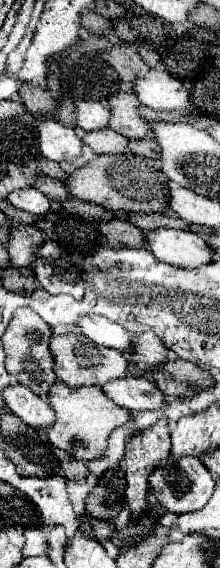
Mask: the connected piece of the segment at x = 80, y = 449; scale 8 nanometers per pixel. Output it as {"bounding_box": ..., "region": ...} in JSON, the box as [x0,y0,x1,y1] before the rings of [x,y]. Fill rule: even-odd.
{"bounding_box":[46,380,130,462],"region":[[[56,380],[48,392],[48,402],[52,410],[56,412],[54,424],[46,428],[46,436],[50,444],[66,450],[70,456],[82,462],[102,456],[110,432],[116,426],[126,424],[130,418],[130,412],[124,408],[118,408],[112,400],[106,400],[106,396],[102,396],[102,390],[98,386],[70,388],[62,380]]]}

